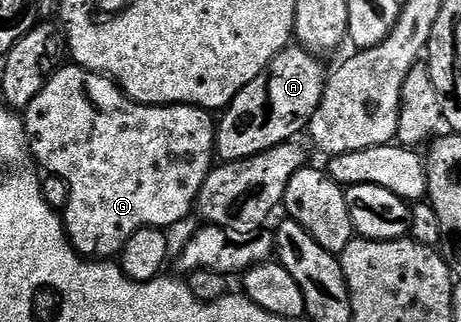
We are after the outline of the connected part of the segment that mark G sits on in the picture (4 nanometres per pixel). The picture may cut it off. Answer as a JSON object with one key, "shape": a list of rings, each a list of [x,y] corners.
{"shape":[[[77,65],[66,66],[59,66],[48,81],[48,85],[44,85],[44,89],[40,89],[40,93],[36,93],[36,97],[24,108],[28,151],[31,156],[34,154],[35,161],[44,170],[59,175],[70,186],[70,200],[66,203],[66,211],[64,210],[64,222],[66,224],[66,234],[69,235],[70,244],[75,251],[91,261],[110,261],[123,251],[125,243],[137,230],[142,230],[145,227],[170,229],[173,223],[188,218],[190,211],[192,215],[200,189],[212,173],[212,164],[216,159],[216,123],[201,107],[138,103],[135,99],[129,99],[125,91],[113,79],[109,79],[107,75],[98,75],[94,71],[89,71]]]}

